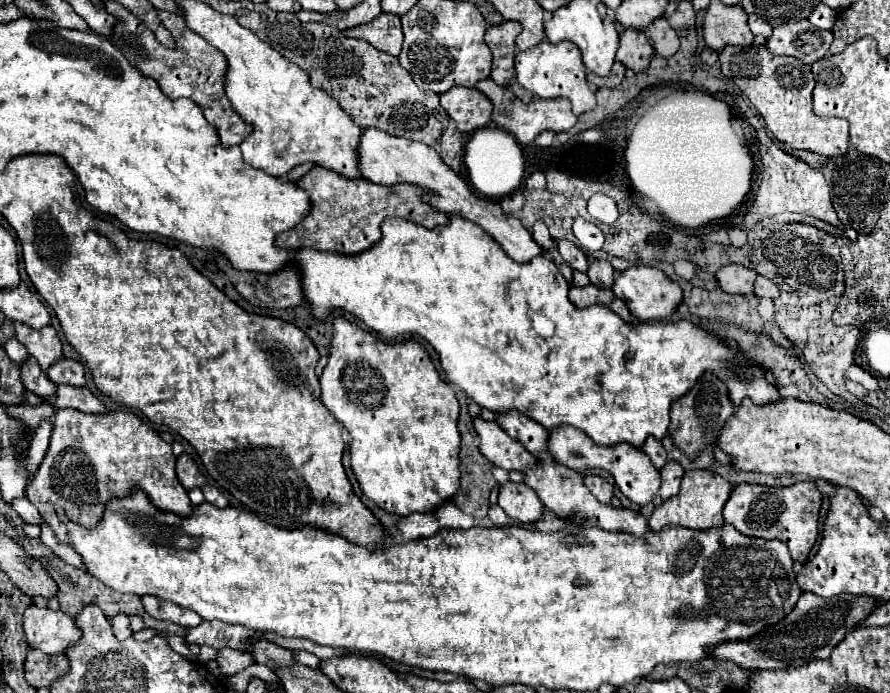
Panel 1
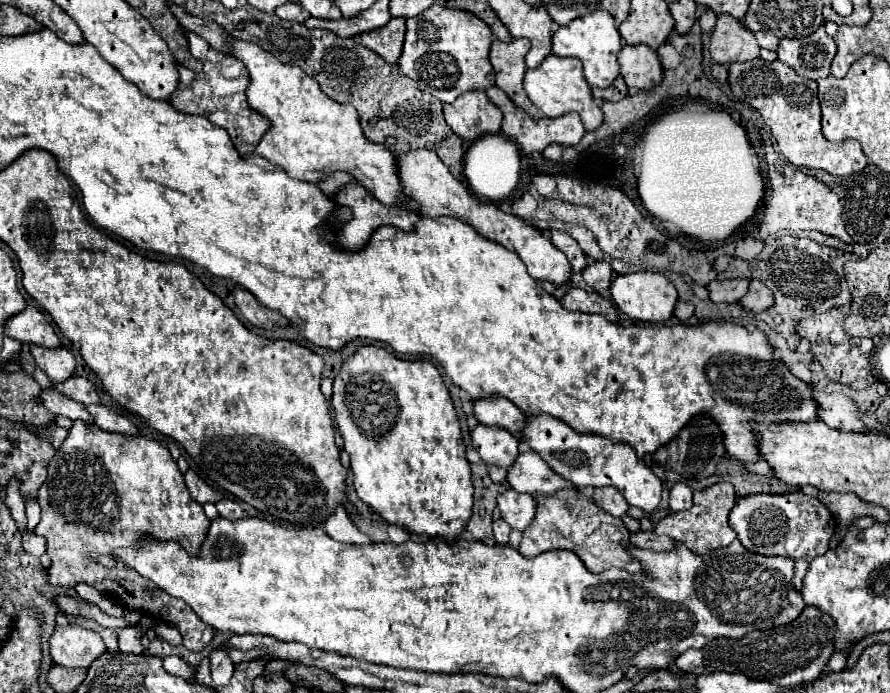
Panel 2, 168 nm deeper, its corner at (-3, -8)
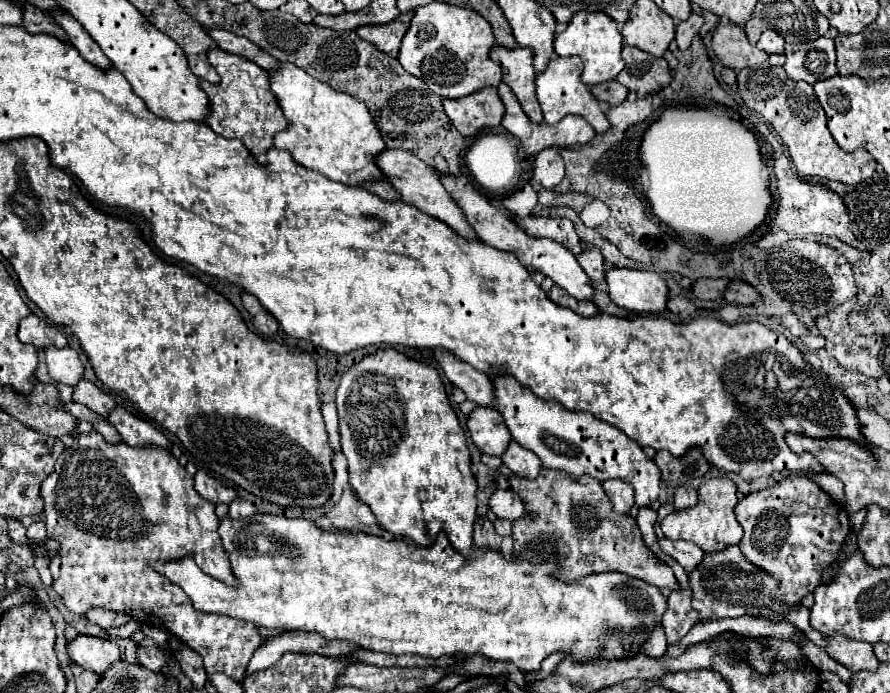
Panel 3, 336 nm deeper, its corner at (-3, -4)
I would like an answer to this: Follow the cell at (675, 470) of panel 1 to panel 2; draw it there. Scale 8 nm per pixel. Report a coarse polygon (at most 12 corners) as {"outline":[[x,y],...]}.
{"outline":[[677,482],[671,488],[669,510],[693,506],[693,490]]}

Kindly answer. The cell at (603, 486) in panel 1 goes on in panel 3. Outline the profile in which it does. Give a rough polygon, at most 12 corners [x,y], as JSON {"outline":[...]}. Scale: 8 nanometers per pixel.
{"outline":[[623,480],[603,482],[613,510],[627,514],[635,504],[633,488]]}

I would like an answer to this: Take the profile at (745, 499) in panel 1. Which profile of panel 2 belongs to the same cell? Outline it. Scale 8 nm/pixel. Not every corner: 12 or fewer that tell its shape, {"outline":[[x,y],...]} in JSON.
{"outline":[[803,492],[739,498],[729,524],[749,552],[807,562],[835,520]]}

